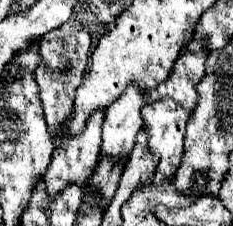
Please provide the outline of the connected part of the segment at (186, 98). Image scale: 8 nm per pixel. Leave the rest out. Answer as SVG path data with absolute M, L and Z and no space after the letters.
M205 52L203 54L183 54L173 66L173 74L165 82L161 82L155 90L145 94L147 102L171 98L179 102L183 108L193 110L193 106L197 104L195 86L205 76L205 60L207 60Z

